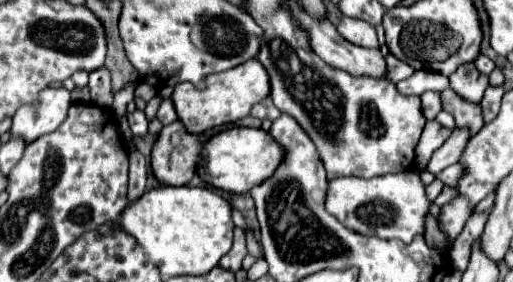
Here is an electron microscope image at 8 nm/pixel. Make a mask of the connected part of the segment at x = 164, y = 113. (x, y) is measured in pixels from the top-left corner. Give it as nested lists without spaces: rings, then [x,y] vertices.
[[[165,99],[157,111],[157,119],[163,123],[163,125],[169,125],[173,121],[177,121],[177,111],[173,107],[173,101],[171,99]]]

